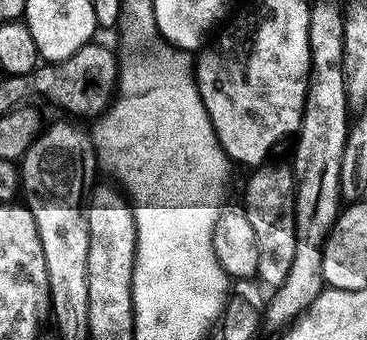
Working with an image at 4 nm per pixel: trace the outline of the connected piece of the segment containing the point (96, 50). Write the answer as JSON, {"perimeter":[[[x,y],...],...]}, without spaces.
{"perimeter":[[[91,41],[81,47],[72,57],[62,63],[39,66],[36,72],[38,87],[42,91],[51,91],[53,97],[74,115],[94,115],[98,117],[110,106],[120,79],[120,59],[98,41]]]}

